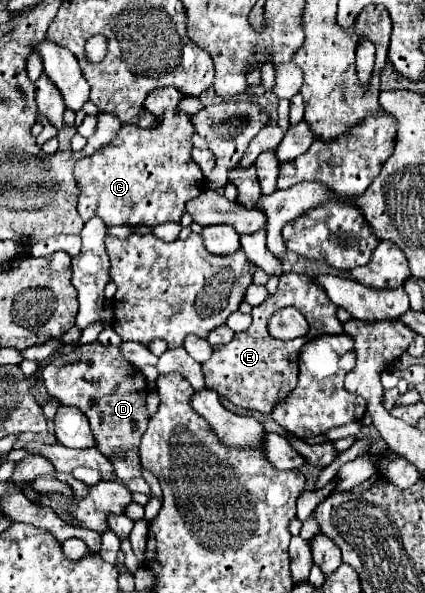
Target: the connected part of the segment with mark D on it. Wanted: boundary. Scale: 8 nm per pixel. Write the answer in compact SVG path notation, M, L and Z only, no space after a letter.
M94 341L52 361L44 369L42 377L50 395L54 395L62 405L78 407L88 417L96 447L112 463L114 475L124 481L130 491L148 495L150 487L142 477L138 461L138 445L150 423L146 411L148 385L142 371L128 363L118 347Z

